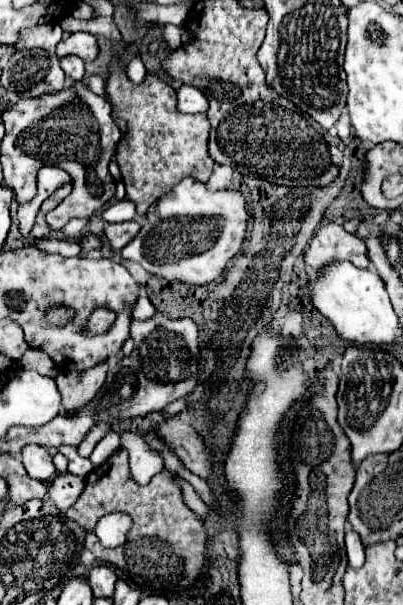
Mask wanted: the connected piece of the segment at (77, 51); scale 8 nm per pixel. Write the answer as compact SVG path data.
M75 32L67 40L61 40L56 49L56 55L61 59L67 54L79 56L83 62L93 62L99 54L99 44L95 36L87 32Z

